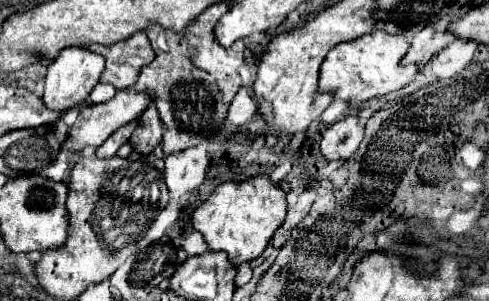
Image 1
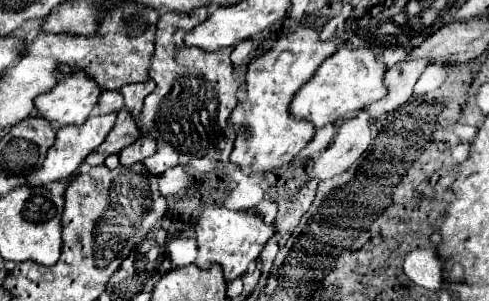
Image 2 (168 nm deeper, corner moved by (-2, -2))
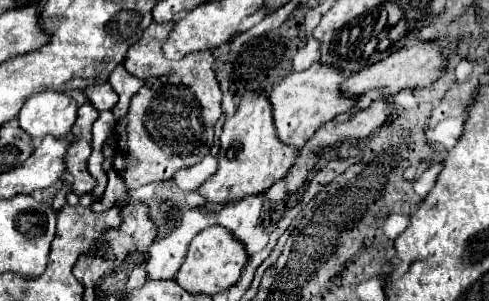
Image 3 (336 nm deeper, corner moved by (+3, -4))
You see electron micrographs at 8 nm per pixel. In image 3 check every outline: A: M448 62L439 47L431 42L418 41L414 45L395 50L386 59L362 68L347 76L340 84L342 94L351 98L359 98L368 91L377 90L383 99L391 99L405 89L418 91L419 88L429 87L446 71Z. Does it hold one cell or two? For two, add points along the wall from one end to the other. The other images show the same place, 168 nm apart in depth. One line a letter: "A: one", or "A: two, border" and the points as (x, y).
A: one

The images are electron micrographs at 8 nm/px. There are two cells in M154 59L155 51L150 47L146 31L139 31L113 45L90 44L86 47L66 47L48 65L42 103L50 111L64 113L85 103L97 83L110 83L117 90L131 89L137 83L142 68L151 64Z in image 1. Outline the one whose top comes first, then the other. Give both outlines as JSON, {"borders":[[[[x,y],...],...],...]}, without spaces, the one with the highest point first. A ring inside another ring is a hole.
{"borders":[[[[139,31],[113,45],[90,44],[86,49],[105,58],[100,83],[110,83],[117,90],[133,88],[142,68],[155,59],[146,31]]],[[[66,47],[48,65],[42,96],[42,103],[50,111],[67,112],[77,105],[85,103],[90,97],[91,90],[100,83],[101,72],[105,68],[105,58],[97,53],[88,51],[86,47]]]]}

